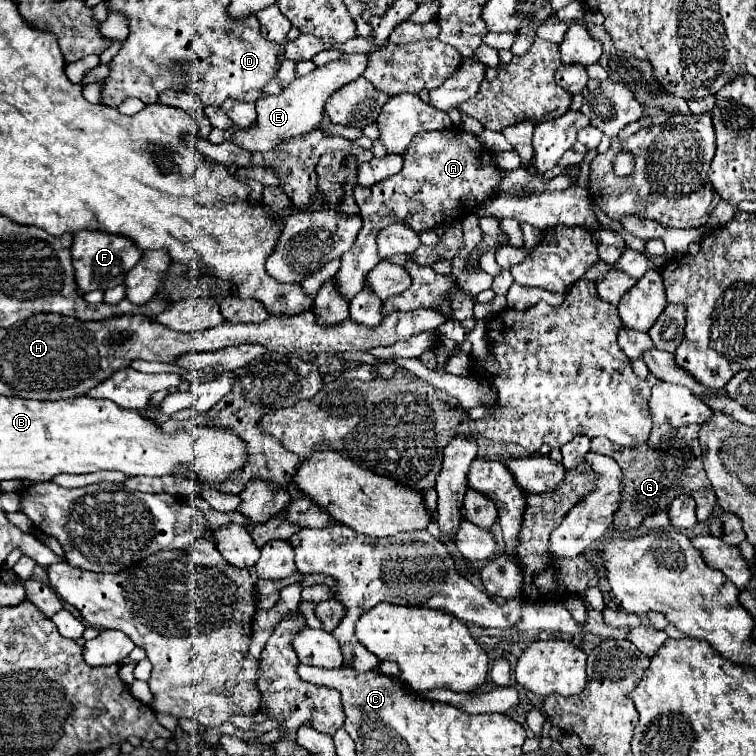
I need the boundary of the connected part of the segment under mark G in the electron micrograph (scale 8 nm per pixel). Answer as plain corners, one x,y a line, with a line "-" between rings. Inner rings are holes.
679,426
675,430
669,430
657,448
651,448
647,442
639,446
623,448
607,438
591,438
591,452
599,452
609,458
615,458
615,462
623,470
621,500
619,500
619,508
615,510
613,528
611,528
613,534
639,528
643,518
667,510
679,494
687,494
695,500
699,522
705,522
713,514
715,494
703,470
701,446
697,434
699,434
699,426

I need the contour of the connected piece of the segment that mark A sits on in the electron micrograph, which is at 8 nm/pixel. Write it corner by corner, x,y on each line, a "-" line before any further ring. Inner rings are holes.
447,128
437,132
417,134
403,154
403,170
387,182
363,188
355,186
355,200
361,208
359,216
363,228
355,240
355,246
341,256
341,268
335,278
339,278
339,290
351,300
365,282
365,276
379,262
375,242
377,234
393,222
403,222
415,232
431,230
439,224
453,224
461,216
469,216
475,206
483,204
491,194
501,192
501,180
507,172
495,164
495,156
485,144
459,128

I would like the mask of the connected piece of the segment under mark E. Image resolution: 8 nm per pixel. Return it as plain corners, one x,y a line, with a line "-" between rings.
369,52
345,54
335,62
329,62
321,68
315,68
307,76
295,78
289,86
285,86
281,90
281,94
259,98
257,100
257,122
255,122
255,126
251,126
247,130
237,130
235,136
233,136
235,144
239,144
241,148
251,150
251,152
255,152
255,150
265,152
265,150
273,150
279,142
283,142
287,138
295,138
295,136
311,132
323,120
323,106
325,106
327,98
335,90
345,86
347,82
353,82
355,78
359,78
365,72
367,62
369,62

